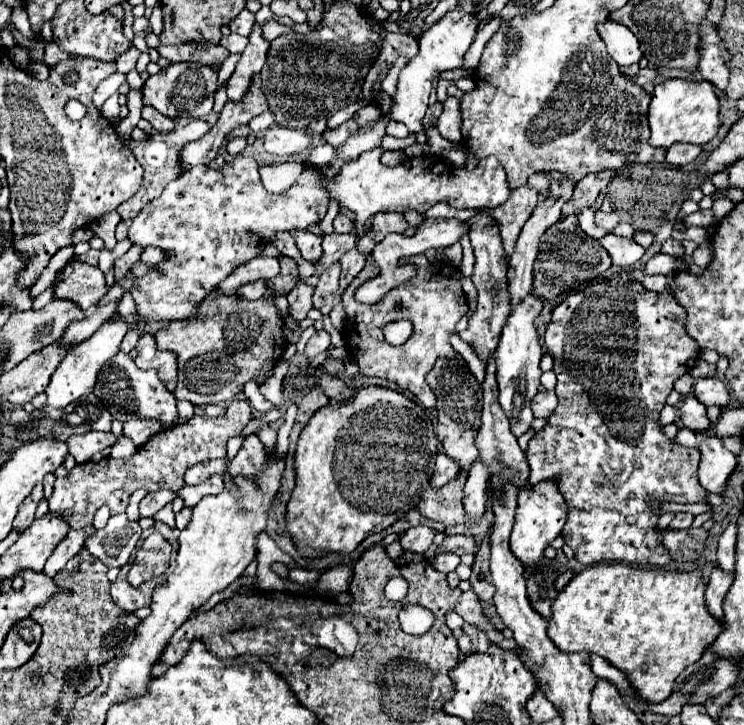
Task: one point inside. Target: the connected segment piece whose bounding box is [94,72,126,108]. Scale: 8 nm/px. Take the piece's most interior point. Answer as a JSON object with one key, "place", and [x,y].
{"place":[110,86]}

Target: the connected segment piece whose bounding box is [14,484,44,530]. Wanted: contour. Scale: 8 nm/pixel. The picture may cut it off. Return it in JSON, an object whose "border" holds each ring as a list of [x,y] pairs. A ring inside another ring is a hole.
{"border":[[[36,484],[34,490],[30,492],[30,496],[26,496],[24,504],[20,504],[20,508],[18,508],[18,514],[14,518],[14,530],[24,530],[34,522],[34,512],[36,512],[36,506],[42,500],[42,496],[44,496],[42,484]]]}

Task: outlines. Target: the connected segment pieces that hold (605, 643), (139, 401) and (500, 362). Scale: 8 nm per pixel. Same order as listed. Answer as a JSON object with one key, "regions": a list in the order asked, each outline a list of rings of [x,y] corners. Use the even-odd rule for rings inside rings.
{"regions":[[[[602,562],[578,572],[552,604],[548,636],[562,652],[594,652],[606,658],[616,668],[622,668],[638,696],[648,702],[662,702],[672,694],[676,676],[692,662],[700,660],[704,650],[724,630],[722,620],[716,620],[704,600],[706,582],[696,570],[666,570],[666,568],[636,568],[630,564]]],[[[118,352],[112,360],[108,360],[104,364],[104,368],[98,374],[94,394],[100,396],[100,400],[104,400],[104,404],[108,404],[108,410],[112,412],[114,420],[126,422],[134,416],[142,416],[142,418],[156,418],[168,426],[178,420],[174,394],[170,394],[166,390],[164,382],[158,378],[158,374],[154,370],[150,370],[150,372],[140,370],[134,364],[134,360],[124,352]]],[[[532,296],[532,300],[524,300],[524,304],[520,304],[520,308],[516,308],[516,312],[510,312],[504,328],[502,328],[502,338],[500,344],[496,348],[496,380],[498,380],[498,390],[500,390],[500,406],[506,414],[506,418],[510,420],[510,430],[514,436],[522,436],[534,422],[534,414],[530,410],[530,402],[538,392],[538,384],[540,384],[540,358],[544,354],[542,346],[538,344],[538,334],[536,334],[536,326],[534,320],[538,318],[542,310],[542,302]]]]}

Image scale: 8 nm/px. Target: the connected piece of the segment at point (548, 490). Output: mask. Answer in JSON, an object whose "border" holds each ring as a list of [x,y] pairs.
{"border":[[[556,476],[546,478],[534,486],[528,484],[518,492],[518,510],[516,510],[516,524],[510,536],[510,548],[512,552],[526,564],[526,566],[536,566],[542,558],[542,552],[550,542],[562,532],[564,528],[564,516],[566,516],[566,504],[564,496],[560,494],[556,486]]]}

